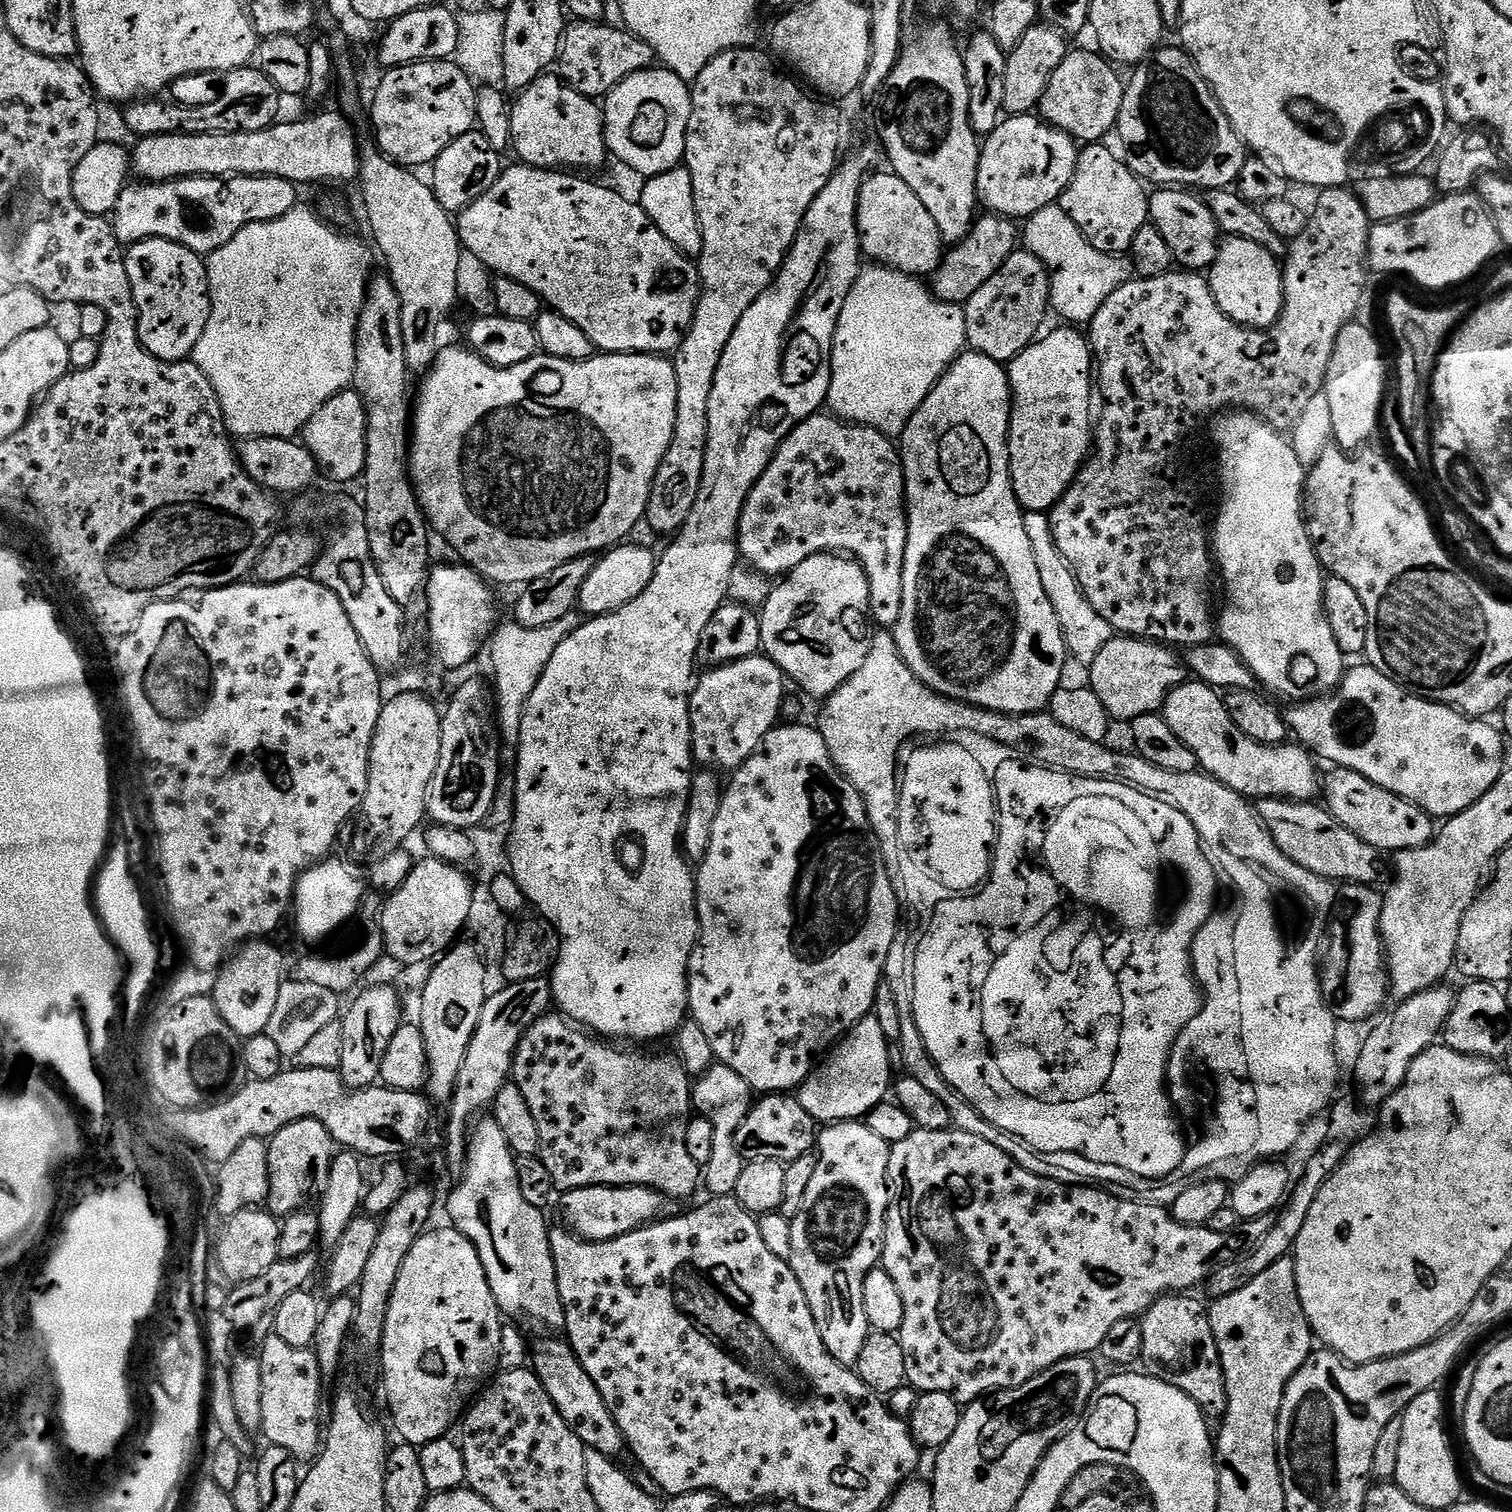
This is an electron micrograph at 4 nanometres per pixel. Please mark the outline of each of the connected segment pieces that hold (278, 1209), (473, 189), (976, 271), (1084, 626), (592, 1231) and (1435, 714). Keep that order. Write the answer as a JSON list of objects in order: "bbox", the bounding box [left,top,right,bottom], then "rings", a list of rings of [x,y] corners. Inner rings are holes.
[{"bbox":[267,1120,334,1218],"rings":[[[299,1120],[274,1134],[268,1141],[270,1188],[267,1211],[277,1218],[305,1211],[326,1190],[334,1155],[334,1141],[326,1126],[317,1120]]]},{"bbox":[430,130,502,214],"rings":[[[473,130],[450,142],[430,166],[432,192],[439,204],[450,214],[468,208],[494,184],[502,171],[501,155],[494,151],[479,130]]]},{"bbox":[930,215,1018,306],"rings":[[[981,215],[968,236],[945,251],[944,261],[930,280],[934,295],[947,304],[963,306],[978,289],[990,282],[990,278],[994,278],[994,274],[998,274],[998,270],[1002,270],[1002,262],[1006,262],[1006,258],[1010,258],[1017,248],[1018,228],[1009,217]]]},{"bbox":[1024,512,1114,666],"rings":[[[1025,512],[1024,525],[1026,534],[1030,537],[1030,547],[1034,549],[1034,563],[1038,566],[1038,575],[1042,577],[1042,587],[1046,589],[1046,598],[1054,606],[1054,614],[1058,614],[1060,629],[1064,635],[1064,645],[1068,648],[1068,655],[1073,661],[1091,666],[1094,658],[1114,638],[1114,633],[1110,622],[1090,606],[1088,599],[1082,594],[1078,586],[1076,576],[1072,572],[1070,565],[1064,561],[1062,554],[1058,554],[1058,548],[1054,546],[1054,536],[1050,530],[1047,512]]]},{"bbox":[559,1188,662,1240],"rings":[[[575,1188],[559,1198],[563,1223],[582,1240],[613,1240],[653,1223],[661,1215],[662,1197],[653,1188]]]},{"bbox":[1286,662,1506,818],"rings":[[[1361,662],[1357,668],[1349,667],[1340,684],[1327,695],[1296,702],[1291,707],[1286,712],[1291,735],[1309,752],[1321,761],[1329,760],[1329,765],[1349,768],[1370,778],[1370,782],[1382,786],[1382,790],[1390,790],[1417,804],[1433,818],[1457,816],[1462,810],[1474,806],[1474,802],[1498,782],[1506,767],[1506,740],[1497,725],[1495,728],[1487,719],[1465,716],[1455,706],[1414,696],[1367,662]]]}]

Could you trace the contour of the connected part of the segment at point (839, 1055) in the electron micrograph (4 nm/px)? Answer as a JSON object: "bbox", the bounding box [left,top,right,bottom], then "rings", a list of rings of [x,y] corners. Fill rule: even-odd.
{"bbox":[798,1016,894,1125],"rings":[[[863,1016],[854,1027],[840,1037],[838,1043],[827,1053],[823,1062],[817,1063],[798,1089],[802,1110],[821,1125],[860,1122],[874,1106],[885,1103],[894,1084],[889,1063],[888,1039],[881,1029],[878,1018]]]}

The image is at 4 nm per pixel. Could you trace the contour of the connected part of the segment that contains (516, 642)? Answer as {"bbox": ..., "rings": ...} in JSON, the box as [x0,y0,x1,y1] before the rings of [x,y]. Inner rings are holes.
{"bbox":[486,614,581,745],"rings":[[[573,614],[566,618],[558,618],[558,622],[550,622],[550,626],[524,628],[520,624],[509,622],[509,624],[501,623],[493,631],[487,641],[486,652],[488,648],[488,660],[492,663],[490,680],[494,685],[494,720],[505,745],[519,744],[524,707],[530,694],[534,694],[534,686],[538,686],[538,678],[542,678],[542,670],[546,670],[546,662],[550,662],[554,650],[562,646],[565,638],[580,623],[581,617]]]}

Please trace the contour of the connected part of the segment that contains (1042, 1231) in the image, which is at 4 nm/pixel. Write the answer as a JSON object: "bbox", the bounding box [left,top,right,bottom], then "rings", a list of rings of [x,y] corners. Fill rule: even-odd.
{"bbox":[882,1127,1244,1406],"rings":[[[955,1127],[947,1128],[946,1130],[916,1128],[906,1138],[902,1138],[902,1142],[891,1145],[890,1162],[888,1163],[888,1178],[890,1181],[890,1203],[888,1206],[888,1217],[886,1218],[886,1230],[884,1231],[882,1266],[888,1271],[890,1278],[894,1278],[894,1286],[898,1286],[898,1294],[902,1294],[902,1326],[898,1333],[898,1339],[902,1346],[902,1354],[906,1358],[907,1383],[920,1394],[925,1392],[950,1394],[950,1398],[954,1398],[956,1403],[961,1406],[967,1406],[979,1396],[986,1396],[989,1392],[1001,1392],[1004,1388],[1022,1386],[1022,1382],[1030,1382],[1030,1378],[1042,1374],[1042,1370],[1050,1370],[1050,1366],[1054,1366],[1058,1362],[1062,1362],[1071,1356],[1086,1356],[1099,1353],[1102,1342],[1106,1339],[1106,1334],[1116,1323],[1122,1322],[1123,1320],[1135,1320],[1143,1316],[1145,1310],[1148,1309],[1155,1300],[1160,1299],[1161,1296],[1191,1293],[1193,1290],[1196,1290],[1192,1288],[1198,1287],[1199,1284],[1201,1287],[1201,1285],[1209,1280],[1212,1273],[1220,1269],[1221,1264],[1231,1264],[1233,1260],[1237,1259],[1237,1257],[1243,1253],[1240,1251],[1243,1250],[1244,1244],[1236,1237],[1237,1233],[1235,1231],[1219,1232],[1218,1230],[1210,1230],[1202,1224],[1198,1226],[1186,1226],[1182,1222],[1175,1220],[1171,1211],[1163,1204],[1140,1203],[1136,1198],[1116,1196],[1114,1193],[1100,1186],[1089,1186],[1084,1182],[1063,1184],[1061,1181],[1055,1181],[1054,1178],[1039,1176],[1030,1170],[1026,1170],[1014,1157],[1004,1152],[1004,1150],[1000,1149],[994,1142],[986,1141],[984,1138],[979,1137],[978,1134],[959,1131]]]}

